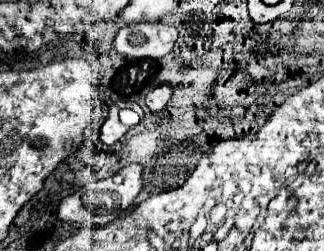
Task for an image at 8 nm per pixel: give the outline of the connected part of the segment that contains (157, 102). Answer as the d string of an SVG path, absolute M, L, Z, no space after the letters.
M163 84L163 86L157 86L155 90L151 90L147 94L145 102L147 102L147 106L149 106L151 112L159 112L159 110L163 110L167 106L169 98L171 98L171 88L167 84Z

